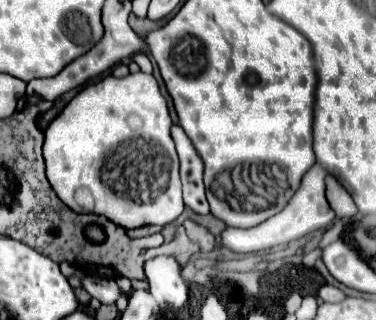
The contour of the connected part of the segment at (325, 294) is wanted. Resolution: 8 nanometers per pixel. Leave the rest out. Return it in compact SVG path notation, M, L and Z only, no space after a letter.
M324 285L324 287L320 287L318 297L320 297L320 301L326 301L326 303L338 303L338 301L344 299L344 293L340 289L336 289L336 287Z

